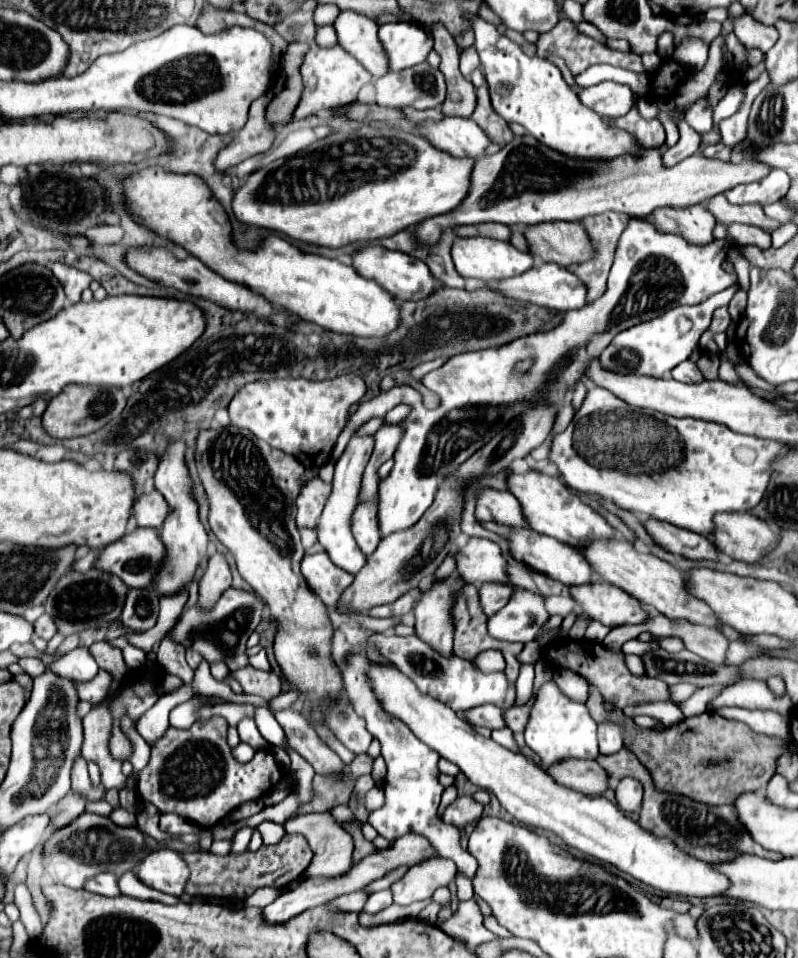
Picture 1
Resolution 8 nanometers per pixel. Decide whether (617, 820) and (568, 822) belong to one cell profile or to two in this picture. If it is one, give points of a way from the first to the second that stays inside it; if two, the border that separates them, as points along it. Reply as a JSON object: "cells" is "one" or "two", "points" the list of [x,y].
{"cells":"one","points":[[573,809]]}

